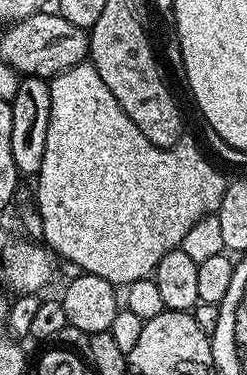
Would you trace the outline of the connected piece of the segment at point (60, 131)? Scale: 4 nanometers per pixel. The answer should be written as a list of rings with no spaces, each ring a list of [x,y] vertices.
[[[80,64],[73,66],[63,74],[57,74],[50,79],[51,84],[51,115],[49,116],[49,136],[45,136],[45,160],[41,160],[41,168],[37,175],[39,184],[34,187],[35,200],[38,206],[39,219],[44,226],[42,241],[60,259],[72,262],[76,271],[93,276],[101,276],[101,280],[109,280],[116,288],[125,288],[130,282],[136,282],[142,278],[150,278],[154,275],[157,264],[161,264],[161,256],[165,252],[182,247],[185,232],[197,224],[206,214],[213,214],[218,211],[221,204],[221,196],[225,192],[228,179],[219,175],[219,170],[213,163],[207,162],[207,158],[190,142],[187,136],[179,139],[176,146],[158,146],[149,140],[145,140],[145,135],[141,133],[141,128],[125,116],[121,104],[105,88],[105,83],[101,81],[101,76],[97,76],[95,67],[90,64]]]

